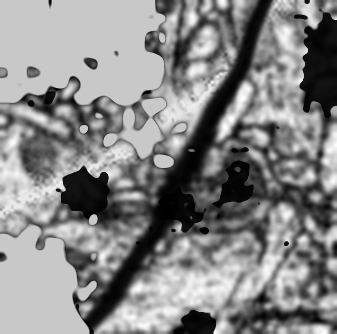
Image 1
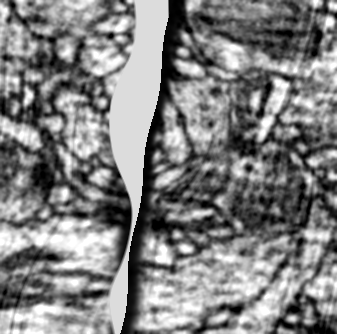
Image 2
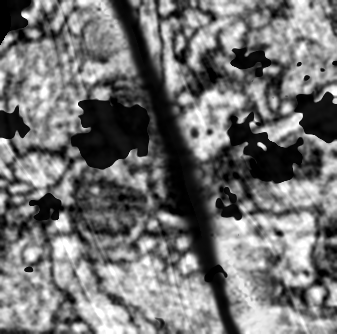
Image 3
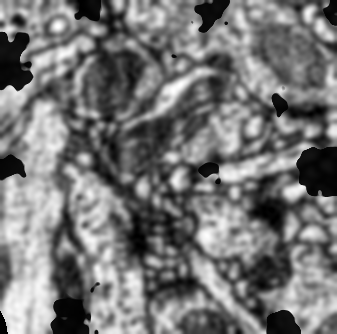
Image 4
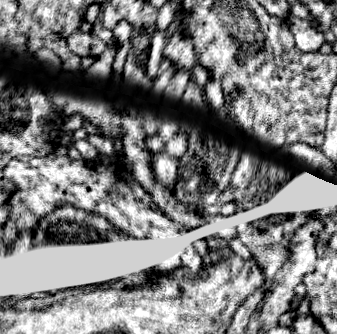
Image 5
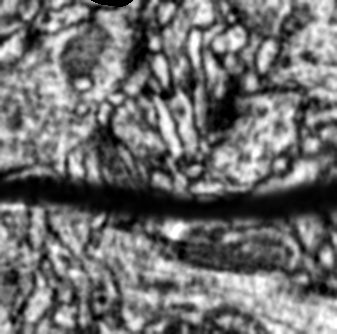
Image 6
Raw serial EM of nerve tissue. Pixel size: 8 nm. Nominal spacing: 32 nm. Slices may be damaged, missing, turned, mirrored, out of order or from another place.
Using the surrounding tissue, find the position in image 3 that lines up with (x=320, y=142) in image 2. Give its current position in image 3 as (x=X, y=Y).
(x=43, y=150)

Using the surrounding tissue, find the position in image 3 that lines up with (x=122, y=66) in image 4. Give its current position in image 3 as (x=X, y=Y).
(x=90, y=195)

